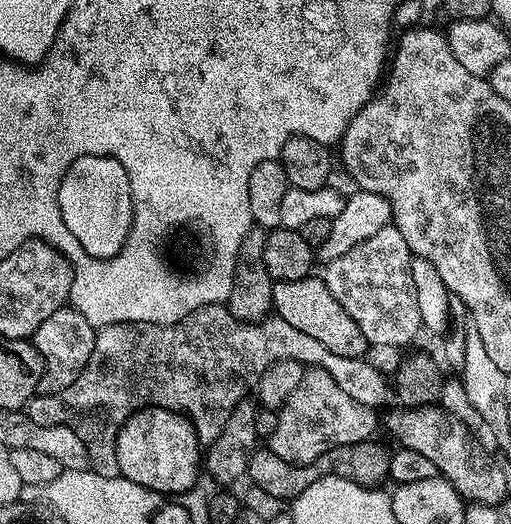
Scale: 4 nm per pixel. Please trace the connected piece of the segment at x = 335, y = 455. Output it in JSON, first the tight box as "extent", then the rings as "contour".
{"extent":[247,440,391,502],"contour":[[[374,440],[359,442],[354,445],[339,445],[330,448],[317,459],[307,462],[305,465],[294,465],[290,461],[283,460],[271,447],[260,446],[253,452],[248,465],[247,479],[253,486],[261,488],[262,492],[277,497],[285,502],[291,502],[301,495],[311,484],[318,480],[336,475],[342,479],[350,479],[359,486],[377,487],[388,478],[389,460],[391,455],[384,447],[375,443]]]}

